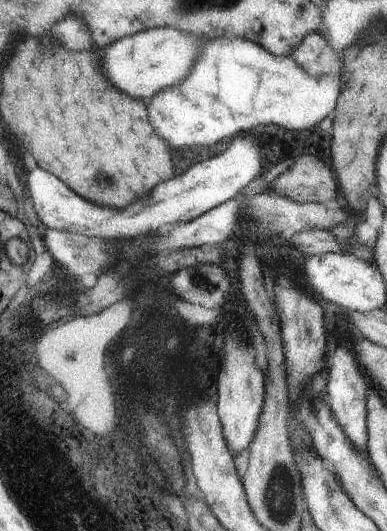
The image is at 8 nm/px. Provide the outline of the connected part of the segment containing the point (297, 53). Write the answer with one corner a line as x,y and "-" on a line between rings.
312,32
304,40
286,52
286,56
296,60
310,76
341,76
343,74
343,56
336,52
326,37

